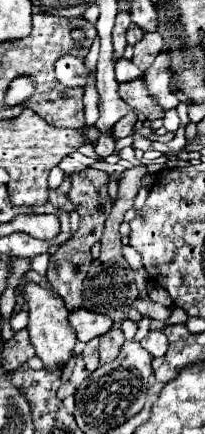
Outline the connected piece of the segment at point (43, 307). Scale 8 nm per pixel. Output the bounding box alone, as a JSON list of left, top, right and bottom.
[23,282,75,370]

